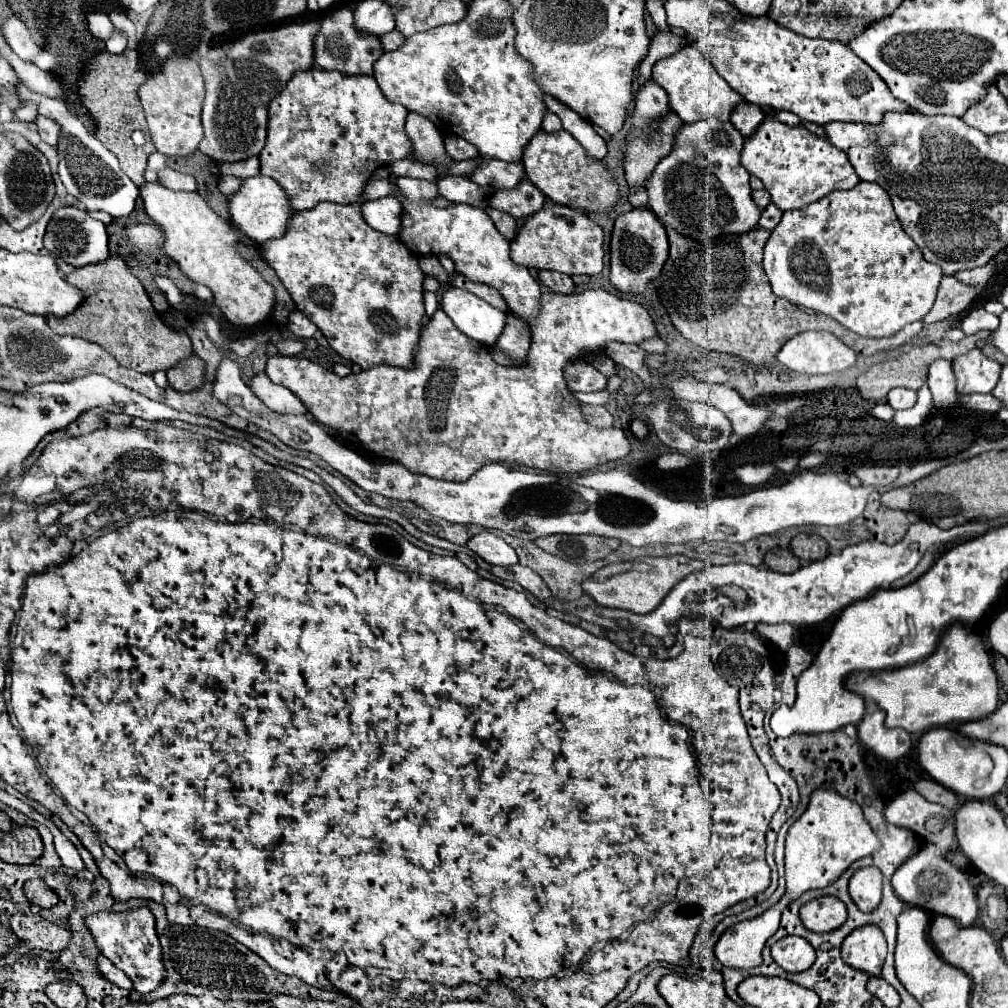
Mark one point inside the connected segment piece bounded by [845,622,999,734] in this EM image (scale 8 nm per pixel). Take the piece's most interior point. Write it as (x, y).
(957, 683)

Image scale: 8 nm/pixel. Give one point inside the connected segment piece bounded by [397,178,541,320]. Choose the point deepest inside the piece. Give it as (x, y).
(466, 234)

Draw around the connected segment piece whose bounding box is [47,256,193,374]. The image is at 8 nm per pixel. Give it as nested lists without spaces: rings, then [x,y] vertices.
[[[109,256],[105,264],[93,264],[85,268],[77,268],[67,276],[71,286],[81,288],[87,294],[83,306],[79,306],[73,314],[65,318],[49,316],[47,324],[55,334],[61,336],[77,336],[99,344],[113,358],[117,358],[123,366],[139,370],[143,374],[153,374],[157,370],[167,372],[179,360],[185,360],[193,354],[191,340],[185,332],[175,332],[167,328],[143,288],[143,284],[129,272],[125,262],[117,256]]]

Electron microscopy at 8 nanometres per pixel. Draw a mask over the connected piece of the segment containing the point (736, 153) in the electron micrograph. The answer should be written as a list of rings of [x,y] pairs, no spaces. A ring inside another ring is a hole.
[[[709,118],[683,124],[671,154],[657,164],[647,184],[651,210],[663,224],[671,224],[689,238],[739,234],[755,228],[761,210],[751,200],[749,172],[739,162],[741,150],[743,136],[731,122]]]

